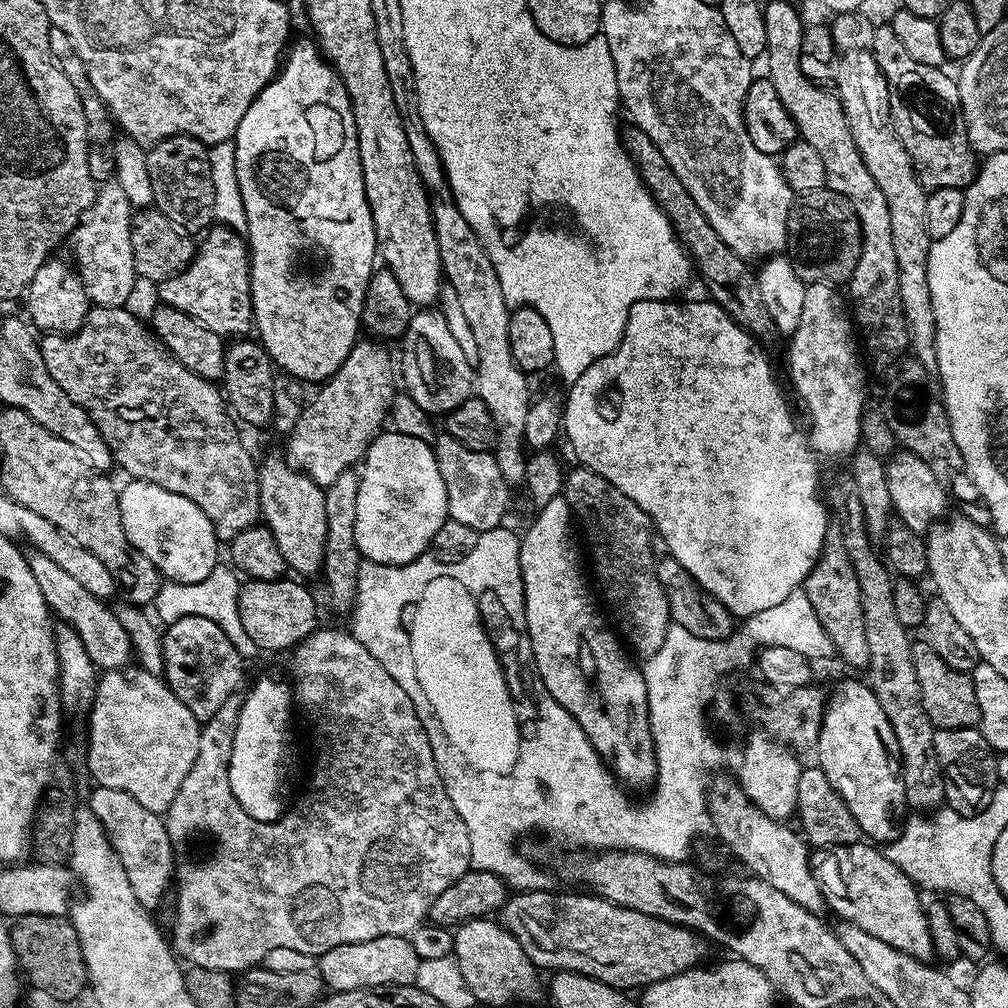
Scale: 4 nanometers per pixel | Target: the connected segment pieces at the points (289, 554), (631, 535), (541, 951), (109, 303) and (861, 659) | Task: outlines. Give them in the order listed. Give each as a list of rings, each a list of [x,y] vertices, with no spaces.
[[[283,455],[268,456],[259,465],[260,473],[260,515],[263,523],[274,534],[278,542],[278,550],[282,553],[285,569],[292,568],[297,577],[321,575],[324,567],[324,551],[326,550],[326,498],[324,489],[314,483],[304,472],[293,468]]]
[[[583,466],[569,471],[564,478],[564,491],[562,493],[570,506],[575,523],[584,527],[588,535],[588,548],[594,554],[594,570],[598,577],[606,580],[606,600],[614,616],[613,623],[625,642],[625,645],[641,660],[649,660],[658,654],[666,639],[666,630],[671,624],[669,602],[666,592],[662,588],[657,576],[657,555],[652,550],[652,536],[654,540],[654,525],[652,519],[618,486],[606,482],[606,478],[599,476],[594,470]]]
[[[584,890],[556,891],[516,892],[509,895],[498,913],[499,924],[510,930],[514,938],[518,938],[518,946],[526,950],[526,958],[530,958],[530,962],[534,962],[537,969],[552,968],[553,973],[582,974],[586,978],[606,982],[606,986],[621,990],[643,990],[654,982],[662,982],[691,968],[701,967],[707,961],[704,959],[708,956],[709,941],[683,924],[672,924],[657,916],[630,910],[626,906],[615,904],[601,896],[591,895]]]
[[[108,182],[96,193],[96,201],[86,213],[86,219],[70,237],[74,267],[82,278],[89,301],[98,308],[122,308],[129,302],[138,285],[134,266],[134,248],[130,246],[134,209],[125,191],[115,182]]]
[[[829,523],[824,549],[820,552],[814,570],[810,570],[810,574],[804,579],[803,587],[810,590],[818,618],[826,634],[830,634],[835,655],[840,655],[852,668],[867,669],[870,646],[866,643],[866,618],[862,616],[862,590],[858,588],[858,574],[854,572],[854,562],[850,562],[850,554],[846,554],[840,524]]]

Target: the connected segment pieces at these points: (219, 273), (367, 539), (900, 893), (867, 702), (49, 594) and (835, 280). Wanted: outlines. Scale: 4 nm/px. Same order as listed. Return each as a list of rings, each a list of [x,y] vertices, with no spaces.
[[[219,223],[209,227],[203,233],[202,239],[192,260],[180,273],[171,280],[159,281],[159,303],[188,314],[219,336],[247,337],[254,328],[252,261],[248,241],[241,233]]]
[[[384,430],[377,435],[372,441],[368,452],[365,454],[362,467],[359,469],[360,485],[358,486],[358,503],[354,514],[354,536],[358,541],[358,550],[361,557],[369,564],[385,564],[386,566],[402,566],[414,562],[420,556],[425,555],[431,549],[432,539],[434,534],[438,534],[445,520],[449,519],[447,510],[447,492],[446,485],[442,480],[442,475],[439,473],[438,462],[435,460],[433,445],[419,441],[418,438],[407,437],[395,430]]]
[[[861,842],[822,848],[813,851],[810,859],[825,905],[833,908],[841,921],[861,927],[910,958],[928,962],[936,956],[928,916],[924,912],[925,901],[920,900],[917,885],[902,869],[894,866],[879,847]]]
[[[844,680],[830,692],[814,752],[820,755],[818,767],[830,778],[830,786],[838,790],[842,802],[850,806],[850,814],[858,818],[861,833],[869,841],[884,846],[900,837],[906,823],[900,751],[898,738],[894,738],[894,730],[890,730],[890,722],[882,706],[878,706],[878,698],[871,687],[860,680]]]
[[[35,550],[27,553],[30,574],[34,574],[38,586],[42,589],[42,598],[46,598],[49,613],[57,621],[68,624],[82,638],[82,646],[86,646],[86,654],[90,654],[93,664],[100,670],[124,670],[129,667],[128,659],[134,656],[130,634],[119,622],[115,611],[108,609],[105,601],[98,599],[90,590],[85,590],[78,582],[58,566],[58,562],[50,562],[46,554]]]
[[[826,186],[803,193],[792,210],[787,251],[798,278],[806,285],[847,285],[862,254],[862,226],[858,214],[854,214],[854,206],[850,206],[842,194]]]

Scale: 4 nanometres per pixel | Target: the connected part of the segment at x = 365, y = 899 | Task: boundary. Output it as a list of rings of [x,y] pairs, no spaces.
[[[317,627],[301,644],[291,649],[287,657],[288,668],[292,671],[291,683],[294,685],[294,700],[304,711],[308,719],[308,732],[312,735],[312,773],[308,776],[308,789],[296,800],[296,805],[289,807],[278,820],[258,822],[242,810],[238,798],[230,790],[228,767],[230,766],[230,750],[234,746],[234,730],[238,722],[238,714],[242,703],[239,695],[226,698],[222,710],[214,714],[214,718],[203,721],[198,742],[198,758],[194,758],[194,766],[190,766],[190,774],[178,786],[178,794],[174,794],[174,802],[170,802],[168,811],[162,819],[168,836],[173,845],[188,844],[191,840],[205,840],[212,844],[208,852],[201,854],[197,860],[188,860],[177,867],[174,872],[174,896],[176,892],[176,917],[172,920],[170,943],[173,952],[181,961],[193,968],[206,970],[222,970],[233,974],[263,965],[266,954],[270,950],[278,950],[278,946],[287,946],[290,950],[302,950],[302,954],[320,957],[326,950],[334,950],[334,946],[346,946],[350,942],[366,942],[370,938],[383,936],[408,936],[418,925],[425,923],[430,906],[446,886],[458,882],[462,874],[470,871],[470,834],[466,830],[466,822],[454,810],[454,802],[450,802],[450,794],[446,794],[446,786],[440,777],[438,766],[434,762],[434,750],[430,746],[430,738],[414,710],[414,702],[410,702],[410,694],[390,678],[386,666],[362,646],[352,636],[351,631],[339,632],[336,628]]]

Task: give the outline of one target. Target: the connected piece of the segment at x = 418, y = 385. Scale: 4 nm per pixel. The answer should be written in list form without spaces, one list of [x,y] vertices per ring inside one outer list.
[[[416,310],[412,313],[412,321],[410,326],[402,337],[402,345],[404,344],[404,353],[401,354],[400,360],[398,356],[398,364],[404,367],[404,380],[402,376],[402,384],[406,389],[406,393],[429,414],[447,414],[455,410],[458,406],[462,406],[462,402],[466,402],[474,392],[474,366],[470,362],[466,362],[466,354],[462,354],[462,349],[458,346],[458,341],[450,335],[450,326],[446,326],[446,318],[439,310]]]

